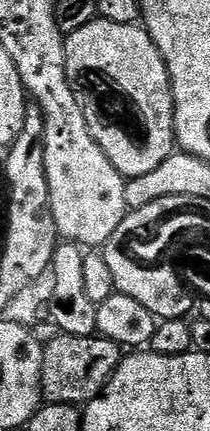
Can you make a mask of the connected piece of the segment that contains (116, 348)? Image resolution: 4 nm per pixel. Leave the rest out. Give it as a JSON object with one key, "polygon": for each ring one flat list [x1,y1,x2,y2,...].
{"polygon":[[54,334,50,343,44,344,43,369,41,370,41,393,50,403,71,403,84,405,90,403,107,385,123,358,123,349,115,341,103,339,100,335,75,337,74,335]]}

